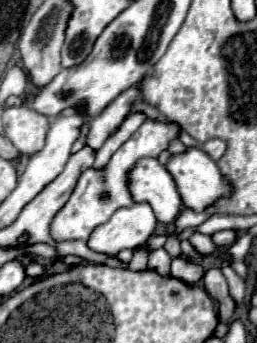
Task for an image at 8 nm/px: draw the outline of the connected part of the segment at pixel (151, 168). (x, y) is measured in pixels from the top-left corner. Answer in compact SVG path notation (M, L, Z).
M138 159L128 173L128 189L134 201L152 205L160 223L172 223L180 213L182 201L176 183L158 159Z

